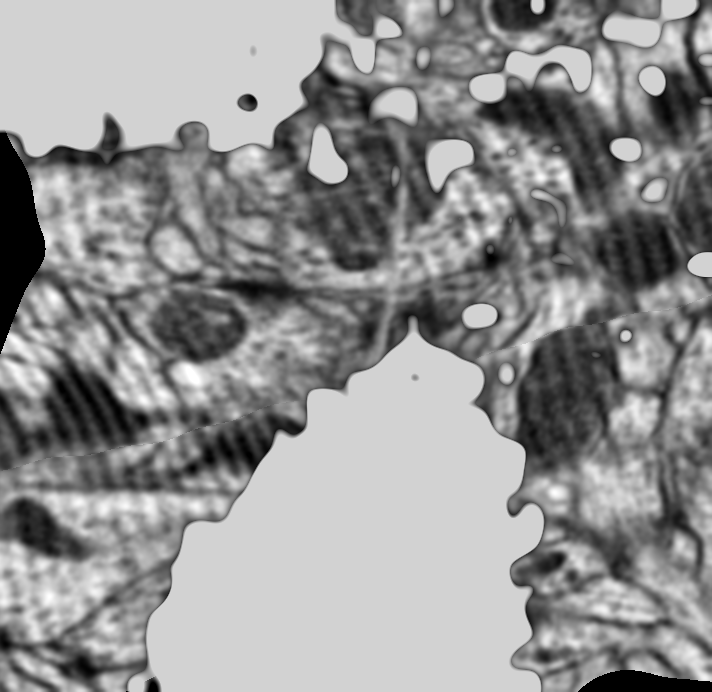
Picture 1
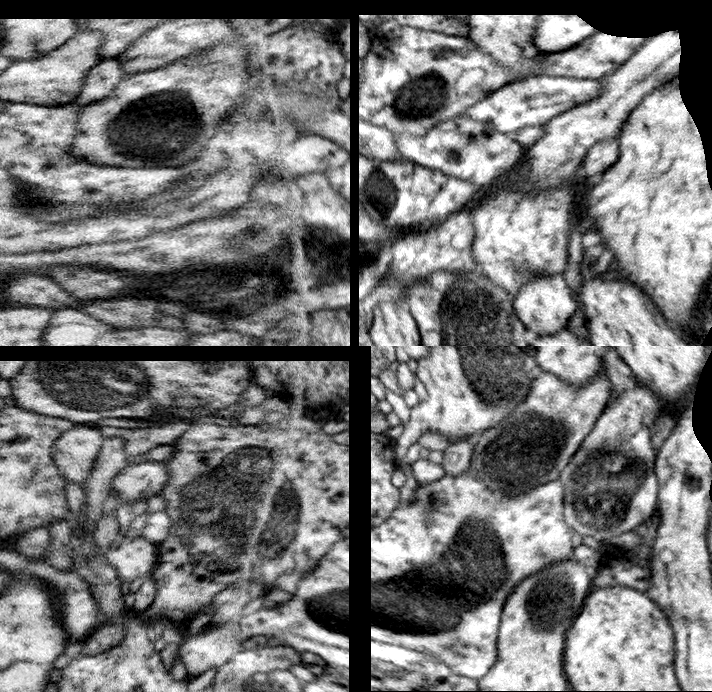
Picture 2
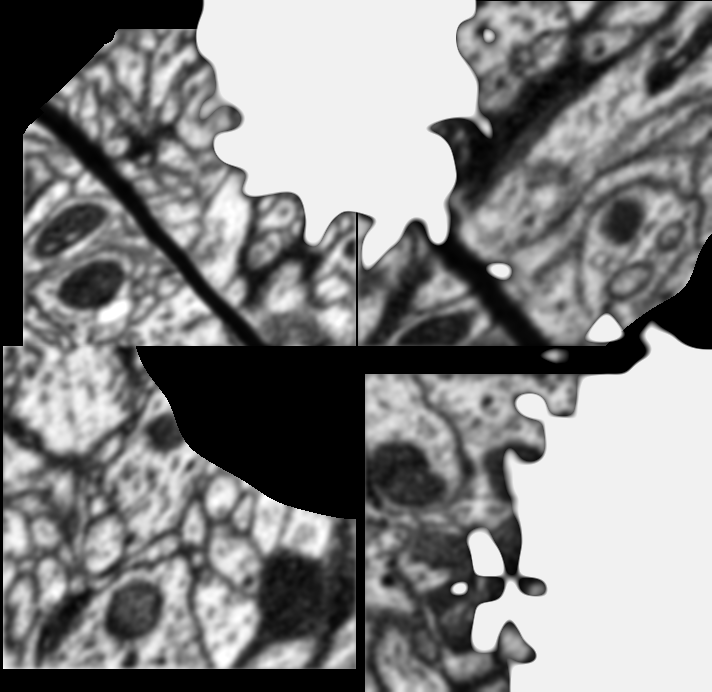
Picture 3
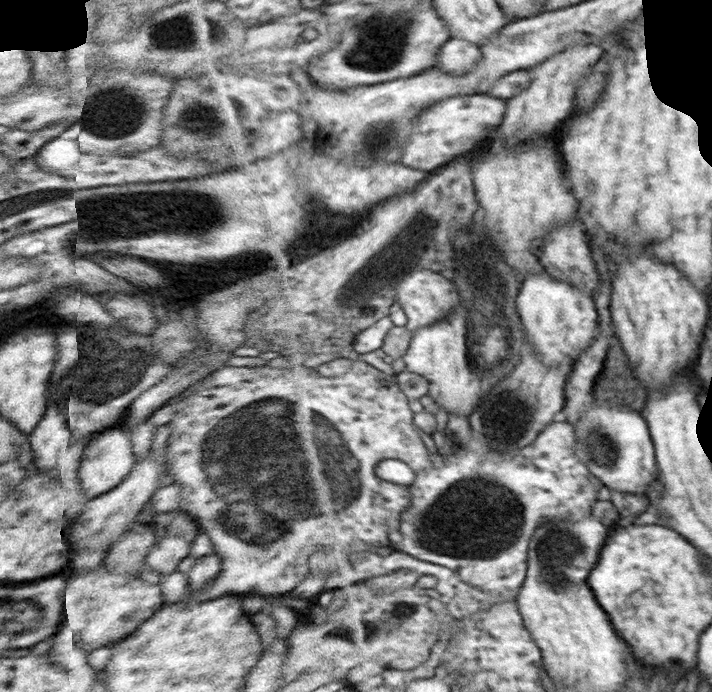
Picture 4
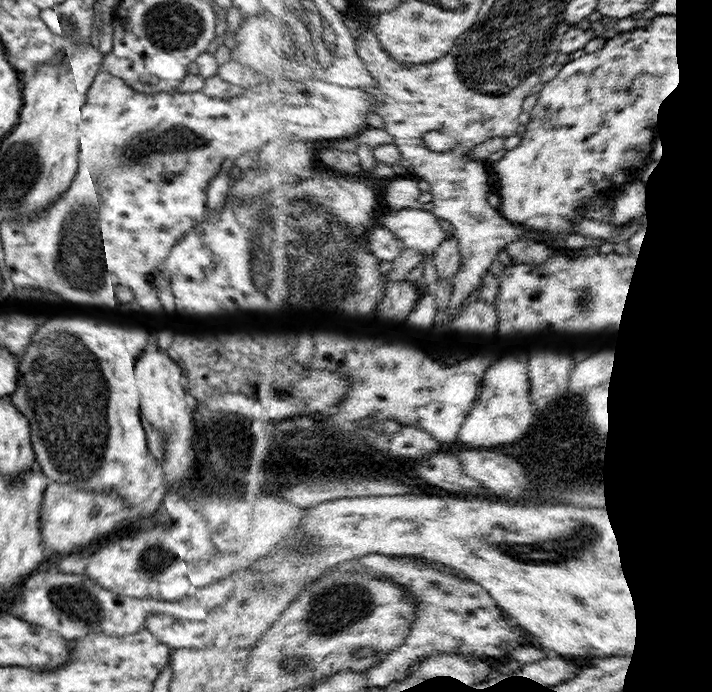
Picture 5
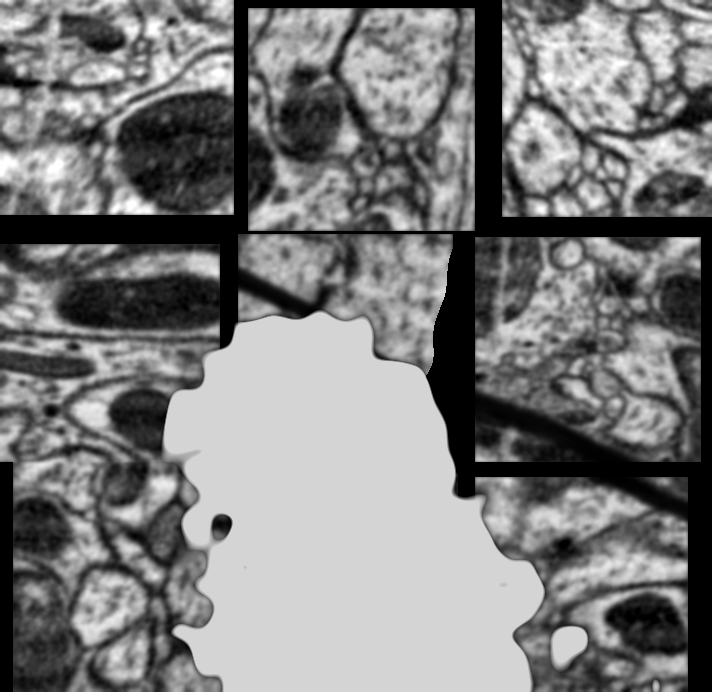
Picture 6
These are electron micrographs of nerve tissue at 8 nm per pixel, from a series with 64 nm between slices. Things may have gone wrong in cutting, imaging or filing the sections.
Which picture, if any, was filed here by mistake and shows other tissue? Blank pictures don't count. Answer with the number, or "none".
none

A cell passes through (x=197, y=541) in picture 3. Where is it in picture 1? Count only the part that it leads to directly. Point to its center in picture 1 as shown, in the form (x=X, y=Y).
(x=84, y=301)

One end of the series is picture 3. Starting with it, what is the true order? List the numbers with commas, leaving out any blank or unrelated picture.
3, 5, 1, 2, 6, 4

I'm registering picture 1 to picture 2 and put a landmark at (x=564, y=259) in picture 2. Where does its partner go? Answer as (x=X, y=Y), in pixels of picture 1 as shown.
(x=656, y=447)

